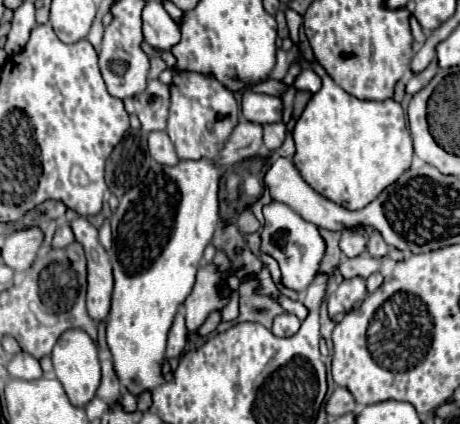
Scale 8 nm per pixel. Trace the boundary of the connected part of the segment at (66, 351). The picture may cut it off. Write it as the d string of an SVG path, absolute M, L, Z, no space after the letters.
M68 329L62 333L58 343L52 349L52 363L54 363L54 373L58 381L62 383L68 399L76 407L84 407L98 391L100 387L100 361L98 361L98 351L92 339L80 331L80 329Z

